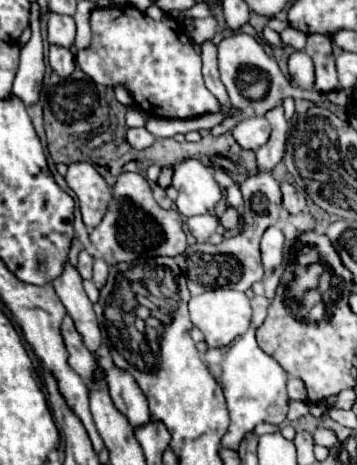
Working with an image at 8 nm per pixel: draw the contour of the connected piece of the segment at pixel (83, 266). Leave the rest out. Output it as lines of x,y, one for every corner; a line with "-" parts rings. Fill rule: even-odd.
87,251
79,253
79,261
77,261
77,271
81,273
83,279
91,279
91,265
93,265
93,257

